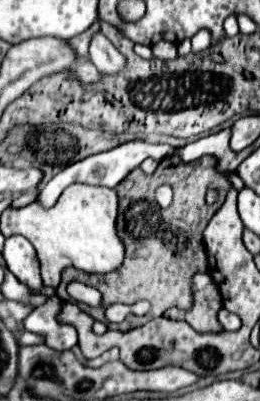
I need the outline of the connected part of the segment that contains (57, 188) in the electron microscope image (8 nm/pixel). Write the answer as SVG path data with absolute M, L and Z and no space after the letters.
M129 141L129 143L123 143L119 147L113 147L109 151L103 151L99 155L91 155L91 157L85 157L69 167L65 167L61 173L57 173L45 187L43 191L39 193L37 197L37 203L41 203L41 207L49 209L57 203L61 191L73 183L85 183L85 185L103 185L103 187L111 187L115 189L135 167L139 167L147 157L155 157L155 161L163 161L165 157L173 155L173 147L171 145L151 145L151 143L145 143L145 141Z

